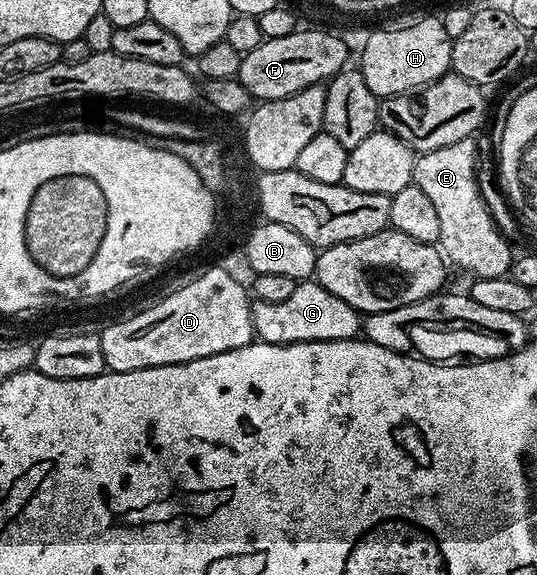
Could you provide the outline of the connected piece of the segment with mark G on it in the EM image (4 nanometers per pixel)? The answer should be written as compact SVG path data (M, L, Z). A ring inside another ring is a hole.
M313 278L298 282L295 286L295 294L291 294L291 298L287 298L285 302L263 302L254 299L251 307L253 309L253 331L256 339L262 344L351 340L363 328L362 313L347 306L343 298L335 298L335 294L331 294Z

